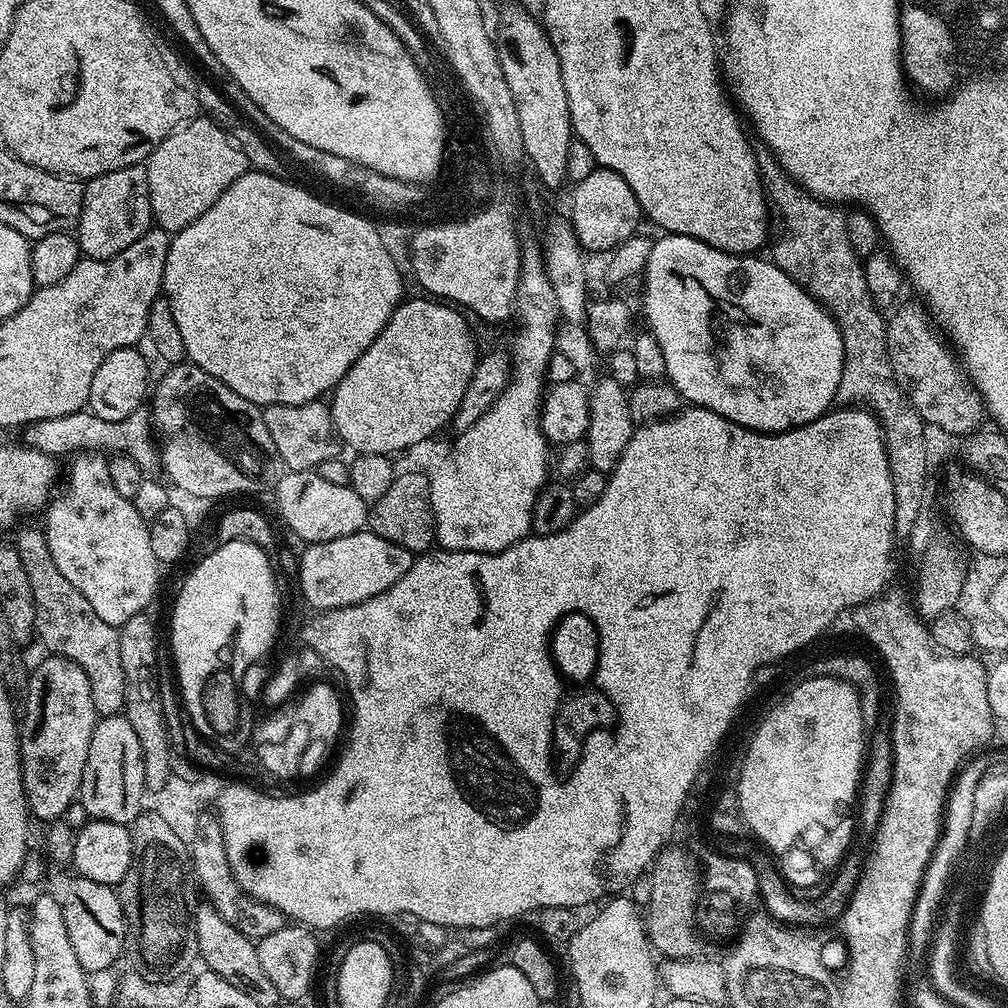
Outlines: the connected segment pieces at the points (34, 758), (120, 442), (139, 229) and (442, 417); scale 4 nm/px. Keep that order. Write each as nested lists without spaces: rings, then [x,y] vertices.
[[[51,654],[45,655],[45,660],[31,669],[28,677],[28,691],[26,699],[23,701],[24,716],[22,712],[22,723],[19,725],[20,729],[20,768],[24,772],[24,793],[28,799],[28,810],[33,817],[36,816],[43,822],[51,822],[59,820],[66,814],[66,810],[72,803],[76,801],[80,794],[80,783],[82,782],[82,774],[86,770],[86,754],[90,754],[90,738],[94,734],[94,726],[97,722],[97,714],[94,710],[94,698],[90,694],[90,682],[86,679],[86,674],[82,674],[82,666],[78,666],[72,660],[67,660],[65,656],[53,656]]]
[[[81,410],[75,416],[62,418],[46,418],[37,424],[29,424],[23,429],[23,443],[30,448],[37,448],[53,458],[60,458],[63,452],[75,453],[77,450],[108,450],[116,448],[117,453],[129,456],[139,468],[151,470],[158,464],[158,440],[154,435],[154,425],[147,411],[141,410],[130,414],[130,418],[122,418],[118,422],[106,422]]]
[[[131,164],[129,168],[94,176],[84,184],[80,223],[74,235],[85,257],[109,260],[114,254],[122,254],[126,246],[134,246],[153,224],[147,167]]]
[[[405,299],[396,307],[394,314],[386,322],[384,329],[374,338],[374,342],[369,348],[360,355],[358,362],[354,362],[354,366],[350,366],[350,370],[339,380],[334,391],[331,393],[330,407],[332,417],[334,418],[336,434],[347,447],[349,444],[349,446],[353,448],[353,453],[378,454],[391,457],[395,454],[394,452],[404,452],[407,448],[412,448],[415,444],[420,444],[423,440],[430,439],[439,428],[445,427],[447,429],[449,425],[451,425],[452,417],[456,415],[456,412],[460,408],[462,398],[468,392],[468,384],[472,381],[472,375],[476,369],[478,351],[476,352],[476,344],[472,341],[471,334],[468,333],[468,324],[463,320],[465,317],[461,315],[455,307],[449,306],[439,299],[423,299],[424,300]]]

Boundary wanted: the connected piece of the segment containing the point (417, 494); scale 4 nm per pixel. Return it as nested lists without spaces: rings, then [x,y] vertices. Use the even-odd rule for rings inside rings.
[[[402,471],[395,477],[390,490],[371,501],[367,527],[374,534],[402,546],[413,554],[423,554],[436,544],[436,523],[430,502],[431,479],[420,472]]]

